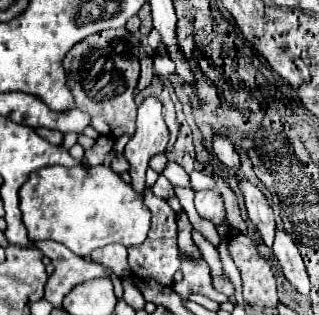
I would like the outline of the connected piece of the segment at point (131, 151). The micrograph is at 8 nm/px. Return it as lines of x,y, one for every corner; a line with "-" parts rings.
153,95
145,97
137,111
137,131
125,145
123,155
129,161
129,175
133,191
145,189
145,171
153,155
167,149
169,129
161,117
161,101

